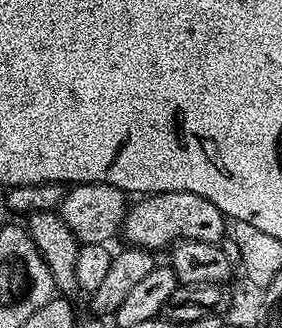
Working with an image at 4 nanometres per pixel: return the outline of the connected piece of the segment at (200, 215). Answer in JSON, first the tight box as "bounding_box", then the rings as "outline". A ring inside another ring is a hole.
{"bounding_box":[123,193,227,250],"outline":[[[155,193],[142,196],[128,206],[125,211],[123,237],[130,246],[139,249],[168,250],[178,241],[202,241],[216,245],[227,237],[227,218],[224,213],[211,203],[211,199],[203,199],[203,195],[190,193]]]}

